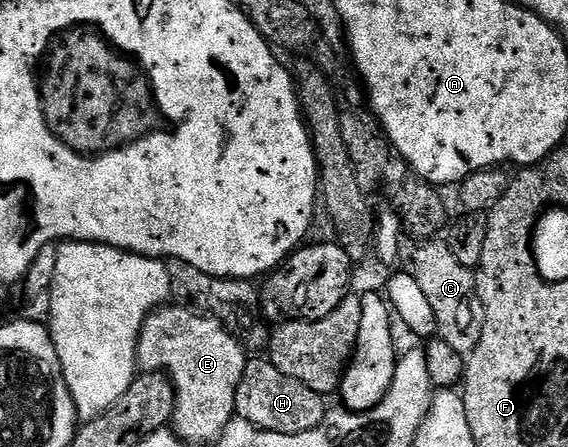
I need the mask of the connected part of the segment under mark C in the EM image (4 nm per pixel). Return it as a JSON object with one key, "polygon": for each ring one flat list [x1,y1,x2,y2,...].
{"polygon":[[429,238,415,246,410,271,422,294,426,294,430,310,434,310,436,336,445,340,453,350,458,350,460,356,467,358,478,346,484,325,484,307,476,293,476,273,454,258,450,246,443,239]]}

